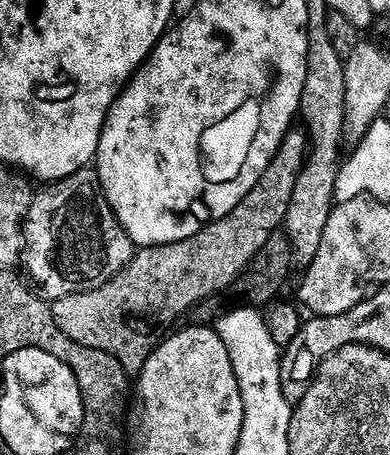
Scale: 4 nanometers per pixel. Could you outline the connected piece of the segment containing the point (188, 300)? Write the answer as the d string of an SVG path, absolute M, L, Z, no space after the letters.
M290 129L285 135L273 158L267 164L263 176L259 176L259 184L255 184L255 188L251 188L251 192L247 192L244 200L227 216L195 232L195 236L187 236L187 240L138 249L132 260L107 284L94 290L56 299L52 303L55 324L59 324L59 328L67 332L71 340L75 340L75 344L83 344L87 348L107 352L107 356L115 356L115 360L123 364L126 374L140 376L147 360L165 341L170 331L178 325L176 322L192 306L197 306L200 302L223 293L244 270L246 273L252 267L257 253L267 243L274 241L275 235L282 229L287 208L291 204L291 192L295 192L295 180L299 180L311 153L310 135L304 129L301 129L302 131L297 129Z

